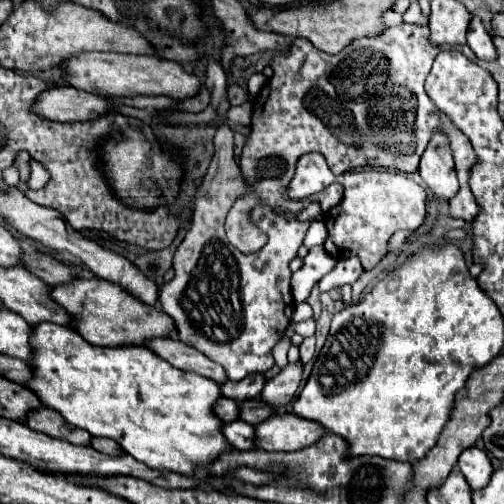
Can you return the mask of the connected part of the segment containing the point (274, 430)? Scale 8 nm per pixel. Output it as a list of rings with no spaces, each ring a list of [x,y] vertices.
[[[294,413],[274,415],[268,421],[256,425],[256,447],[266,449],[266,451],[300,451],[300,449],[320,441],[324,435],[326,435],[324,427],[320,427],[320,423],[316,423],[316,421],[300,419]]]

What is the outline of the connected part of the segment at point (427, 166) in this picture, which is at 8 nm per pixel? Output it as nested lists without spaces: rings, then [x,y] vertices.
[[[436,133],[420,159],[420,177],[440,199],[452,199],[460,189],[448,139]]]

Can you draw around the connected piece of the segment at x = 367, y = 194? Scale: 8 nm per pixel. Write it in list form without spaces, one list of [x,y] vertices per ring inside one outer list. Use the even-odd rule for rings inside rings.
[[[360,171],[344,173],[334,177],[336,183],[342,183],[344,197],[342,201],[324,213],[324,223],[328,227],[328,241],[324,249],[334,257],[360,257],[364,269],[376,267],[376,263],[386,253],[386,243],[392,233],[400,229],[416,231],[424,225],[426,217],[426,193],[412,179],[388,173],[388,171]]]

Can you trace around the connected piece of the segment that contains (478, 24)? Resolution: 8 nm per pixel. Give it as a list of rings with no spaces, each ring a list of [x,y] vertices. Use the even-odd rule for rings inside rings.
[[[472,17],[472,21],[470,21],[470,27],[468,27],[468,47],[482,61],[496,61],[496,47],[492,43],[492,37],[484,29],[480,17]]]

